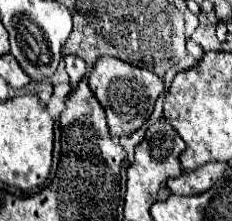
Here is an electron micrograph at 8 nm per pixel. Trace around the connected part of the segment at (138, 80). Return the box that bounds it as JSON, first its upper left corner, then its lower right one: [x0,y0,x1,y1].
[88,56,164,138]

